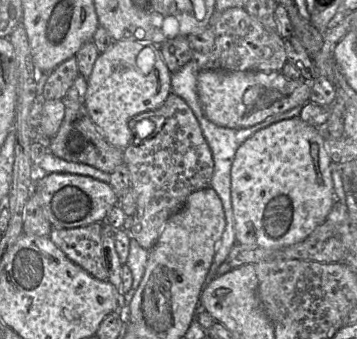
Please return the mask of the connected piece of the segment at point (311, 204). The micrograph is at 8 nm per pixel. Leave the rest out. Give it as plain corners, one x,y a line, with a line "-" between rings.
299,117
285,119
258,130
237,149
231,167
231,203
236,242
247,246
280,249
304,240
322,224
334,202
332,161
325,148
323,129

